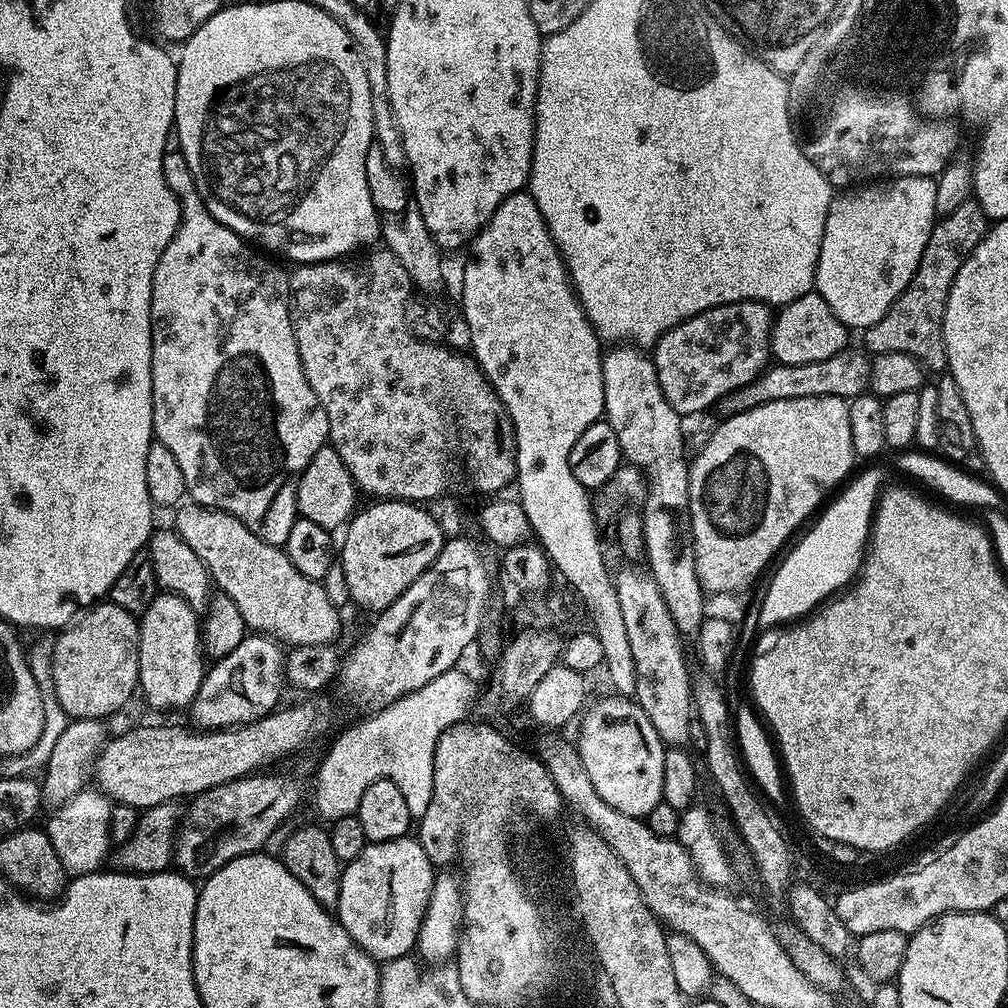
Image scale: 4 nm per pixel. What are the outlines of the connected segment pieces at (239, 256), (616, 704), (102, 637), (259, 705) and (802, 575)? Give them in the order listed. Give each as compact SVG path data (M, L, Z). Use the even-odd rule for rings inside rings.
M165 152L162 158L162 174L166 178L166 186L175 194L178 201L178 219L180 225L170 238L170 246L162 250L162 258L158 258L158 266L154 270L152 279L152 301L150 302L150 318L152 319L152 431L155 439L170 454L174 454L179 468L182 470L182 478L186 478L188 487L187 495L195 503L204 508L215 508L218 512L225 512L238 522L242 522L262 542L270 542L277 546L287 545L290 538L290 526L298 518L296 511L296 487L300 481L300 475L306 470L310 458L318 454L320 448L329 443L328 415L326 410L318 402L314 390L310 390L310 382L306 382L306 374L302 370L302 362L298 354L298 346L292 329L292 310L290 297L292 285L289 273L283 272L275 259L261 254L249 241L230 230L222 222L210 214L206 202L198 194L194 174L190 174L190 166L184 155L178 152Z
M611 695L583 713L579 721L580 737L575 737L574 743L602 802L627 816L647 818L650 810L664 799L662 762L666 745L635 699Z
M111 602L87 609L56 636L52 662L54 694L69 718L103 721L104 716L112 716L127 706L128 699L137 695L140 683L139 641L137 617Z
M248 634L240 641L234 650L230 650L225 656L219 657L216 664L204 673L204 681L193 698L190 705L192 720L197 729L200 730L231 730L242 724L252 724L263 716L269 716L277 711L280 700L280 687L285 687L284 678L284 656L282 648L277 641L263 634Z
M876 468L862 471L839 491L840 495L821 511L822 516L816 524L801 538L800 542L787 554L774 576L768 580L762 610L760 610L759 627L770 630L809 615L826 599L847 587L859 573L871 533L871 523L875 507L880 497L882 474Z

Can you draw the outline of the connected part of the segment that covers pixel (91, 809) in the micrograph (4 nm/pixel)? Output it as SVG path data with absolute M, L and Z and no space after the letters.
M85 790L53 811L53 817L46 825L46 831L67 875L74 878L88 875L103 865L101 862L112 844L109 838L111 805L111 801L104 793L98 790Z

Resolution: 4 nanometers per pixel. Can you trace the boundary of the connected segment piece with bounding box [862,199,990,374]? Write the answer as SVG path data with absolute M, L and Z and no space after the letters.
M975 199L958 206L954 214L939 217L930 230L930 242L926 242L926 250L922 250L922 262L918 262L914 278L892 303L890 310L886 310L886 314L882 314L874 326L863 329L863 347L872 354L910 354L915 360L921 361L929 373L943 373L948 362L944 349L944 307L962 262L966 262L974 246L982 242L989 227L989 219Z

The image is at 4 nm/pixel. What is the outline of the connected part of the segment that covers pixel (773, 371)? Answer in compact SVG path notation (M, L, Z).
M845 350L834 354L834 358L822 358L822 362L805 364L773 363L755 376L746 386L734 390L729 396L723 396L718 405L721 417L733 416L735 412L754 410L766 402L778 402L786 398L814 398L815 396L859 396L868 388L868 370L870 360L863 351Z

